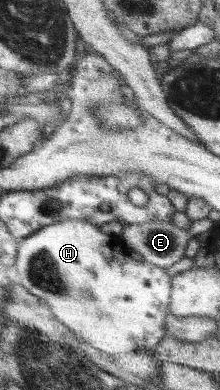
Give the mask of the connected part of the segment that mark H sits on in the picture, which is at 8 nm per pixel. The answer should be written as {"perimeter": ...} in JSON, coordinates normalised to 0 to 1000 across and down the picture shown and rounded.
{"perimeter":[[[286,564],[223,574],[218,579],[195,579],[82,621],[73,692],[82,692],[82,703],[91,703],[91,728],[100,728],[100,738],[118,738],[127,749],[145,749],[145,756],[227,782],[227,797],[245,803],[255,818],[286,833],[300,833],[318,849],[345,854],[364,869],[409,882],[409,887],[505,910],[595,905],[627,897],[686,903],[718,887],[727,869],[755,856],[755,826],[745,826],[745,818],[755,818],[755,803],[768,800],[777,708],[755,700],[750,690],[673,669],[650,667],[618,672],[614,664],[582,667],[582,662],[573,662],[573,641],[555,641],[536,626],[500,631],[500,615],[509,615],[509,603],[468,597],[455,592],[455,582],[382,564]]]}

